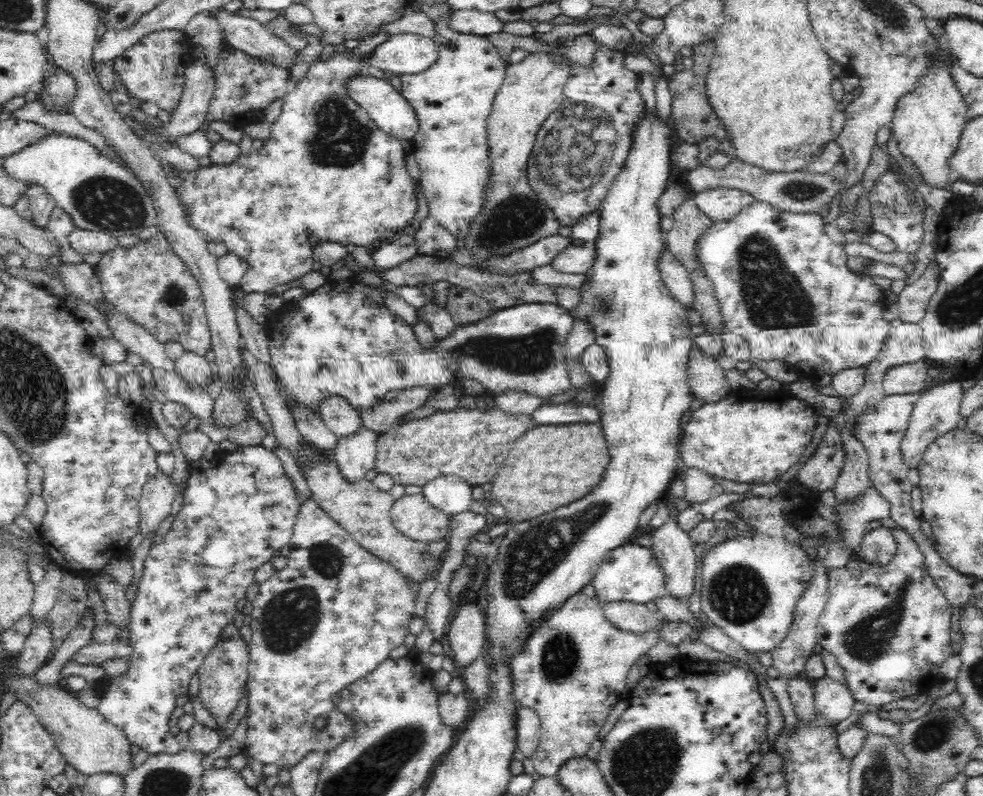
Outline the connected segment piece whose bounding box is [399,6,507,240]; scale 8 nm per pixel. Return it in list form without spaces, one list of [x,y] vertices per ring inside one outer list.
[[[449,6],[440,18],[433,20],[434,36],[431,39],[438,53],[434,62],[422,72],[399,77],[402,82],[400,93],[414,109],[418,121],[418,130],[410,141],[420,171],[419,180],[430,209],[429,216],[456,240],[464,240],[470,235],[473,223],[485,208],[486,188],[492,182],[492,159],[486,126],[498,89],[504,82],[507,66],[488,36],[456,31],[450,25],[453,12]]]

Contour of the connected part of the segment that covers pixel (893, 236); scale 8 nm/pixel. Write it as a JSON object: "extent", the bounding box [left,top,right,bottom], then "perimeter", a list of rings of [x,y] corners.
{"extent":[865,170,926,255],"perimeter":[[[886,170],[878,176],[873,186],[865,194],[868,205],[870,205],[872,232],[882,233],[890,238],[896,246],[896,251],[916,255],[924,242],[926,230],[924,230],[923,222],[923,206],[911,186],[901,181],[900,175]]]}

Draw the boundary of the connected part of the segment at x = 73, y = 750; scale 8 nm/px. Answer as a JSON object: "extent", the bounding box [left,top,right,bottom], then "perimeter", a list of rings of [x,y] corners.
{"extent":[2,674,135,777],"perimeter":[[[12,674],[11,677],[4,677],[2,683],[4,691],[17,692],[17,699],[34,710],[67,765],[78,773],[84,776],[110,774],[124,777],[133,770],[135,755],[132,753],[132,743],[120,728],[106,720],[97,709],[87,708],[80,700],[58,689],[56,685],[40,687],[33,676],[24,678]]]}

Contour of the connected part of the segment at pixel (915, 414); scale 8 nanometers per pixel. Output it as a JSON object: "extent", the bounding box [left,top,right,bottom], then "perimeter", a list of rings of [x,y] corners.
{"extent":[900,378,964,468],"perimeter":[[[954,378],[954,380],[947,383],[932,386],[922,398],[918,398],[910,416],[906,436],[904,436],[902,446],[900,446],[902,459],[904,459],[908,468],[918,467],[928,446],[946,432],[954,429],[956,422],[960,419],[959,408],[964,393],[964,387],[962,387],[960,379]]]}

